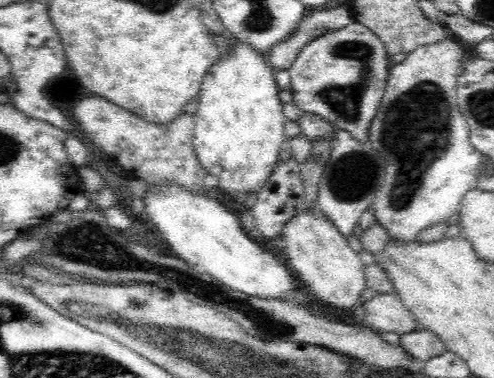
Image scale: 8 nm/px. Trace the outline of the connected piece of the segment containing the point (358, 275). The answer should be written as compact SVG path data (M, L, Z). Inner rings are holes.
M306 208L300 211L292 220L285 226L281 236L285 241L284 251L285 262L289 262L287 266L299 276L301 287L306 288L311 295L322 303L330 304L341 310L353 310L361 306L361 294L368 290L368 285L363 272L363 264L358 256L358 253L349 246L347 239L333 227L329 218L325 215L315 215L315 211L307 211Z

